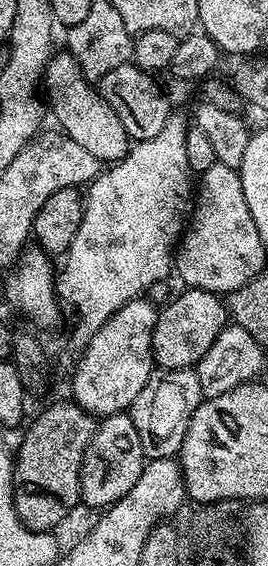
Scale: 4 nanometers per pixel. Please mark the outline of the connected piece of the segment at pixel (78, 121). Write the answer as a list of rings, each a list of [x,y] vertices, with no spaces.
[[[67,50],[58,51],[49,60],[43,77],[43,96],[47,101],[48,111],[57,119],[64,135],[71,142],[79,142],[83,150],[95,154],[103,162],[116,162],[125,157],[131,147],[127,130],[123,130],[123,122],[107,106],[100,91],[85,79],[83,70],[79,70],[79,62]]]

